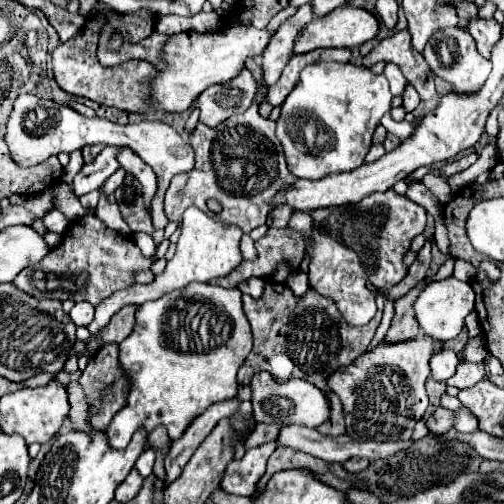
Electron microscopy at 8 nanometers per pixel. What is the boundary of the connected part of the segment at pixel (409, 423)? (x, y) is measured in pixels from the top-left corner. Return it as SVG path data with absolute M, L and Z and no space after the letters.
M420 336L420 340L402 340L402 344L386 344L382 340L374 350L364 352L348 364L346 368L340 368L332 376L328 376L326 384L328 388L340 398L344 406L346 416L346 434L354 440L376 440L376 442L406 442L412 436L414 424L424 416L428 408L428 396L426 396L426 378L430 376L428 360L436 350L442 350L440 340L430 340L430 336Z

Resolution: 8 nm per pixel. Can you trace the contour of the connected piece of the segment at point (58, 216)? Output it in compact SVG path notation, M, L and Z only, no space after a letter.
M54 210L54 212L46 212L46 216L42 218L42 222L44 222L44 226L46 226L48 230L58 232L58 234L64 234L66 228L70 226L70 220L68 220L62 212L58 212L58 210Z

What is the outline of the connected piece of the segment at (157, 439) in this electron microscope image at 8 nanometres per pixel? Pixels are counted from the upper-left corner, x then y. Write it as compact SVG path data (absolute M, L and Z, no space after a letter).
M154 428L148 436L148 446L158 452L158 450L168 450L170 448L170 436L166 432L166 428Z

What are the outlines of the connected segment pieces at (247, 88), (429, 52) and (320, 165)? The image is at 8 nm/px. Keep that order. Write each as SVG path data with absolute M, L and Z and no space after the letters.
M242 70L230 82L206 88L196 100L196 106L200 108L200 122L212 128L218 126L226 118L250 108L256 98L256 92L258 86L250 70Z
M446 28L436 32L424 50L424 58L436 76L450 82L454 86L454 92L462 92L462 94L478 92L478 88L482 88L482 84L490 74L490 60L478 54L474 38L460 28Z
M320 62L310 64L302 70L300 82L288 94L282 104L282 114L278 118L278 138L284 146L288 168L298 178L320 180L328 174L350 172L364 162L364 156L370 150L372 134L380 126L380 120L386 112L392 110L392 92L384 74L372 74L364 66L340 64L340 62Z

